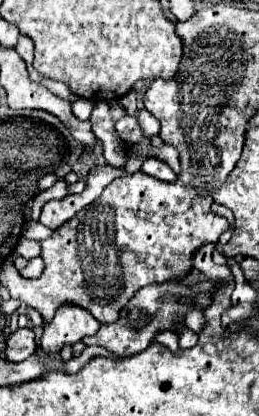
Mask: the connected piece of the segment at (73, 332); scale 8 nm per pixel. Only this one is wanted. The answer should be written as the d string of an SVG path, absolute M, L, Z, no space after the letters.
M63 303L55 311L55 317L49 323L45 323L41 347L45 353L61 351L63 345L73 345L81 341L85 335L95 335L99 325L101 323L83 307Z

